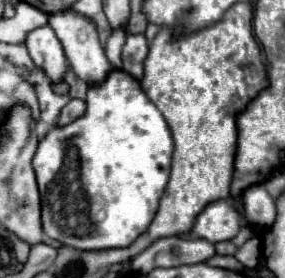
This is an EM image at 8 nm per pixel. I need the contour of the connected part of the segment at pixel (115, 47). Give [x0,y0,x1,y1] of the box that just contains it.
[105,24,127,68]

